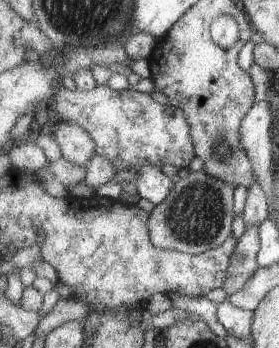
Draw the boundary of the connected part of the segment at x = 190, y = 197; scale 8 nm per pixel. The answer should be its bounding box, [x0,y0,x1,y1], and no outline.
[149,171,235,255]

